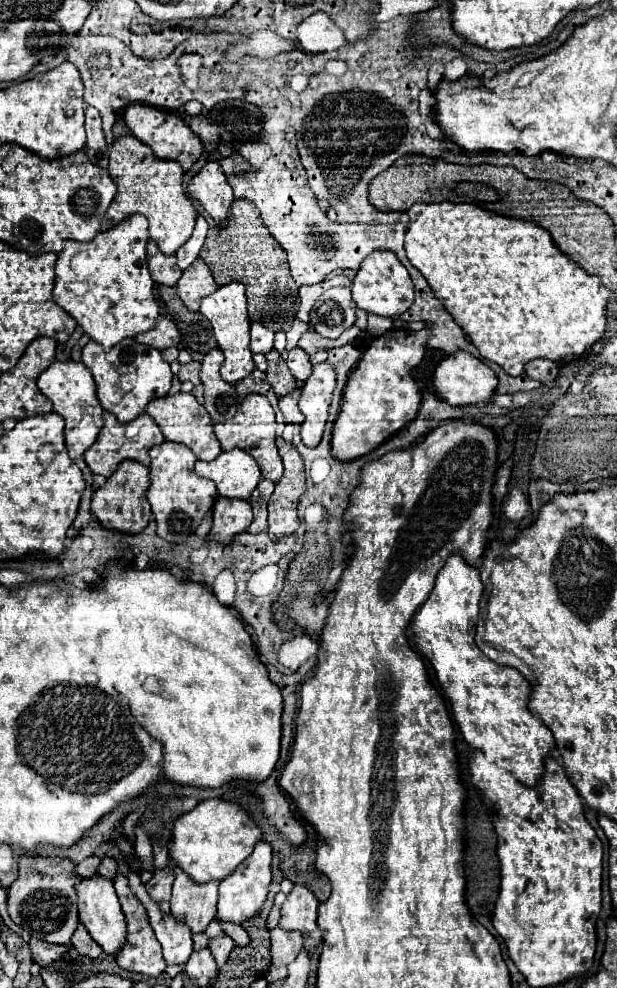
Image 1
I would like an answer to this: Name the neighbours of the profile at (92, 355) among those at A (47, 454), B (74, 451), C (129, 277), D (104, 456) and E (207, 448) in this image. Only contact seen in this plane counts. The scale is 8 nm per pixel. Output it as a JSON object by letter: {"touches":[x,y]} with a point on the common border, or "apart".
{"A":"apart","B":{"touches":[95,384]},"C":{"touches":[112,345]},"D":{"touches":[119,420]},"E":{"touches":[153,399]}}

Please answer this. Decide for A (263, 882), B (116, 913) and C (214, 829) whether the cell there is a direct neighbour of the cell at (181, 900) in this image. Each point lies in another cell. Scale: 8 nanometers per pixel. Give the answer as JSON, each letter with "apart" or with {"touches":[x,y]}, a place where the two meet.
{"A":{"touches":[217,900]},"B":"apart","C":{"touches":[192,879]}}

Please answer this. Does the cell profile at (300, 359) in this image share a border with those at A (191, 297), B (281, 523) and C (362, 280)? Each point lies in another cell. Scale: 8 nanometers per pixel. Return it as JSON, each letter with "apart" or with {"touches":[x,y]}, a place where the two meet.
{"A":"apart","B":"apart","C":"apart"}

